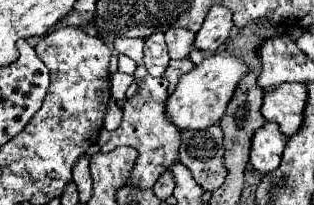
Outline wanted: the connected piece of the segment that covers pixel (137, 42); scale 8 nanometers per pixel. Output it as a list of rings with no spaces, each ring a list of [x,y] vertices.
[[[117,38],[113,42],[117,52],[129,56],[137,64],[143,64],[143,44],[145,44],[145,38]]]

